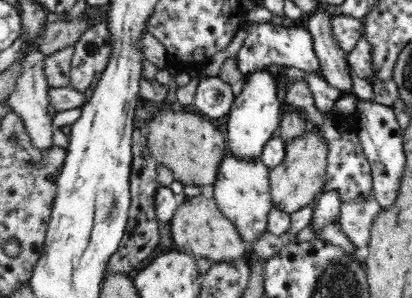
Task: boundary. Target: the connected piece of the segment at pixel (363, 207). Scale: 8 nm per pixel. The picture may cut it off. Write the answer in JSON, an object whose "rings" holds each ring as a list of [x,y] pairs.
{"rings":[[[373,189],[367,194],[340,200],[335,225],[354,247],[363,250],[369,242],[372,220],[380,207]]]}

